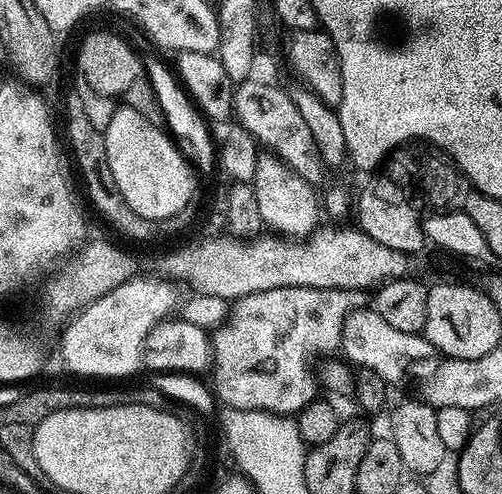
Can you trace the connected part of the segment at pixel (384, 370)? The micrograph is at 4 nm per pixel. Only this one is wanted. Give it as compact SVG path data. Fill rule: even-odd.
M373 309L353 311L347 314L342 326L340 351L341 354L347 355L345 358L355 368L370 369L385 379L387 384L394 385L405 377L406 370L413 363L422 363L425 359L435 358L434 347L426 340L425 334L400 333L400 329L392 329L392 325L388 325L388 321L384 321L384 317L377 315Z

